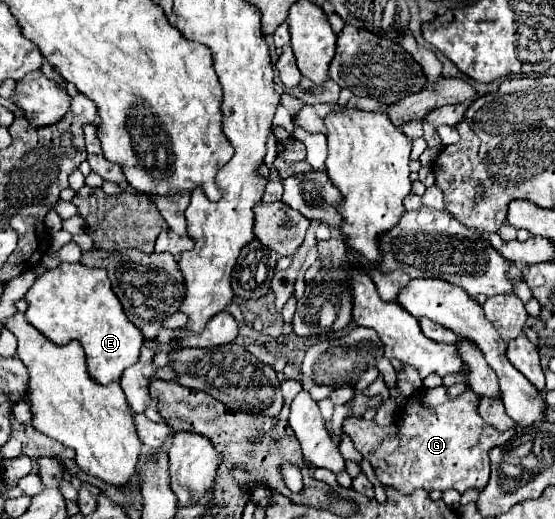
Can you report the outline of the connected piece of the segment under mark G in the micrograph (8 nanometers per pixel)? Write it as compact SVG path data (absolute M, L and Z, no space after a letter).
M445 386L423 388L417 404L405 404L399 418L391 426L379 426L373 420L365 420L361 414L349 414L343 422L343 430L353 440L363 458L371 462L377 478L385 486L395 486L403 494L415 488L447 490L455 488L465 492L469 488L483 490L489 480L489 450L505 444L515 436L515 428L499 432L487 424L479 412L479 396L467 386L467 390L455 398L449 398Z

